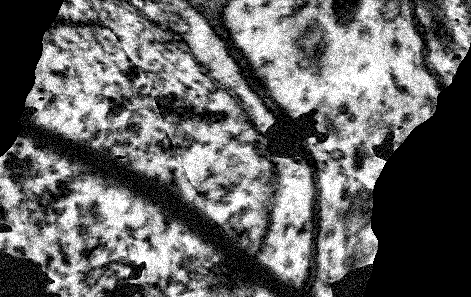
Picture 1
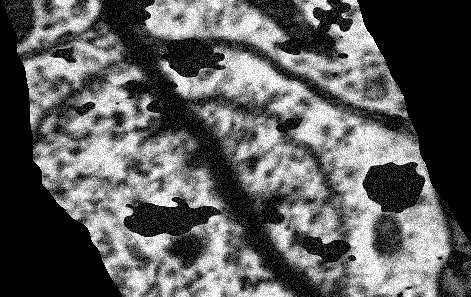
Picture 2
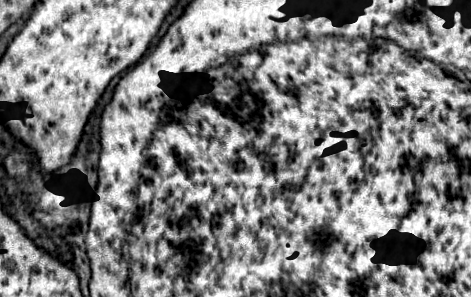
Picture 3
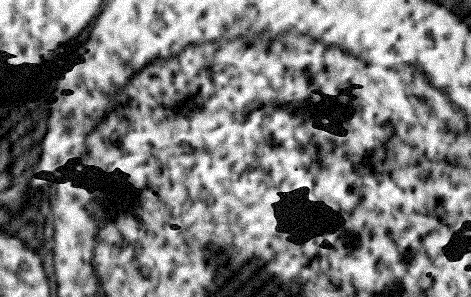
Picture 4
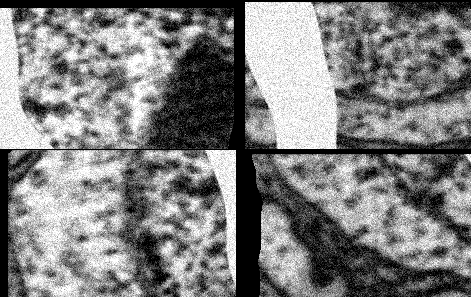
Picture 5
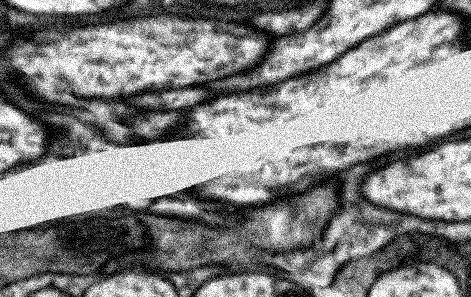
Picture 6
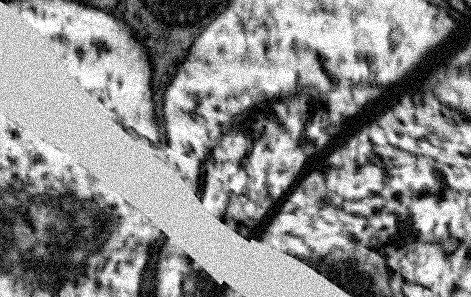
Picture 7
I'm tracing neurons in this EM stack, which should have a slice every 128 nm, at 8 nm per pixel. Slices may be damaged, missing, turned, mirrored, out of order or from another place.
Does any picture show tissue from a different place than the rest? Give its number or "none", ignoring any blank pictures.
6

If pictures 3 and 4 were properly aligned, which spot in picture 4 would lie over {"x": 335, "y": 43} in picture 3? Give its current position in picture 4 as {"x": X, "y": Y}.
{"x": 289, "y": 38}

